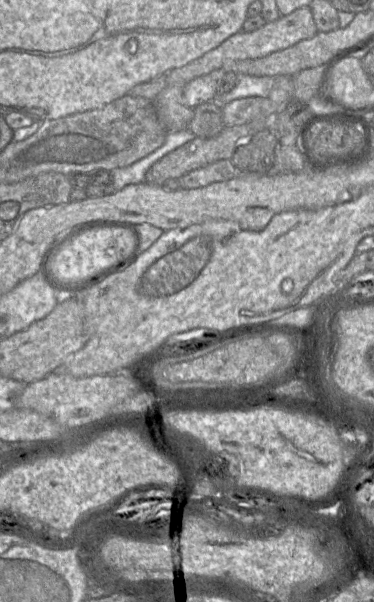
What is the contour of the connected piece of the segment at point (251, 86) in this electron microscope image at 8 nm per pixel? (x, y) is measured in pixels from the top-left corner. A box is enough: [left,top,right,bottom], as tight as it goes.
[214,74,275,107]

